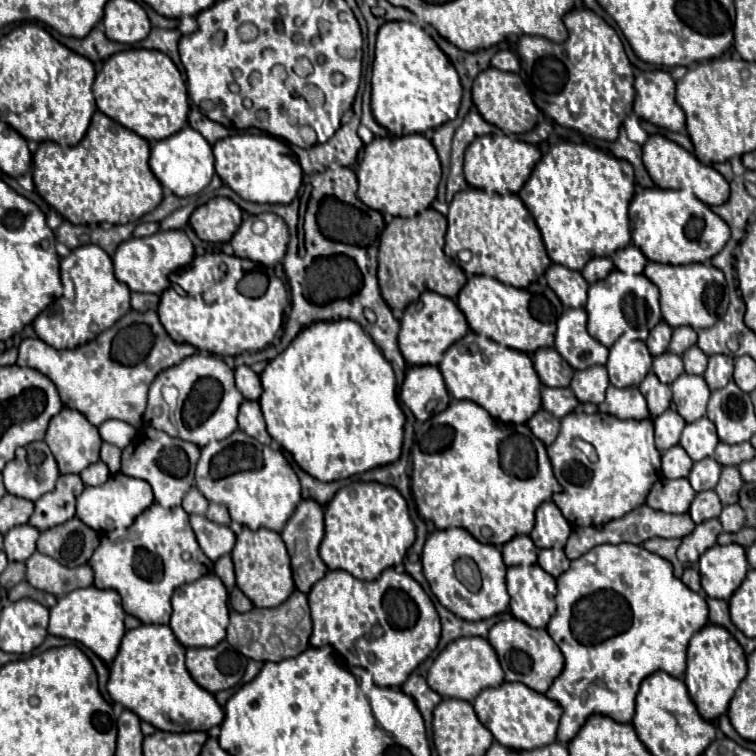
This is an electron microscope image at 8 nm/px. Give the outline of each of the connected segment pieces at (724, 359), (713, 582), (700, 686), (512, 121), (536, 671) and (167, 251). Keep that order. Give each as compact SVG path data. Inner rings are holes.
M709 356L709 366L703 374L711 390L723 388L733 376L733 358L731 356Z
M739 544L709 548L699 560L703 592L709 598L729 600L749 570L745 550Z
M707 624L691 638L687 648L687 672L683 682L703 720L717 722L719 716L727 712L729 702L745 676L747 676L745 652L743 648L739 648L739 642L725 628Z
M497 68L483 70L473 82L473 104L489 124L501 128L505 134L523 134L539 122L539 108L533 104L523 80L513 72L501 72Z
M509 618L507 622L501 620L499 624L495 624L495 628L491 628L487 640L499 656L507 682L521 682L521 684L529 686L531 690L545 694L549 690L549 686L553 684L553 680L563 672L565 658L563 658L559 646L547 634L547 630L535 630L535 628L529 628L527 624L523 624L521 620Z
M149 222L149 224L137 224L133 230L135 238L125 240L119 244L115 256L113 256L113 266L115 266L115 278L123 284L129 286L133 292L151 292L151 294L161 294L171 286L169 274L175 272L177 268L183 268L191 264L193 260L193 244L187 238L185 232L181 230L159 230L159 224Z

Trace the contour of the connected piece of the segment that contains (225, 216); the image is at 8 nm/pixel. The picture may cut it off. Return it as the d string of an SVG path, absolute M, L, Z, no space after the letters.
M219 196L199 206L189 222L203 242L229 242L241 224L241 208Z

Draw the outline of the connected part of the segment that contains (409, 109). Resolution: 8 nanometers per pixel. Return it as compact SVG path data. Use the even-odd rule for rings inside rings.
M413 22L383 24L377 32L373 74L371 74L371 112L391 134L425 134L449 120L455 120L463 88L449 58L433 38Z

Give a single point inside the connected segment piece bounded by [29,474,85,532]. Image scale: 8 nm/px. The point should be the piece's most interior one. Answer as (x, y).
(58, 506)

